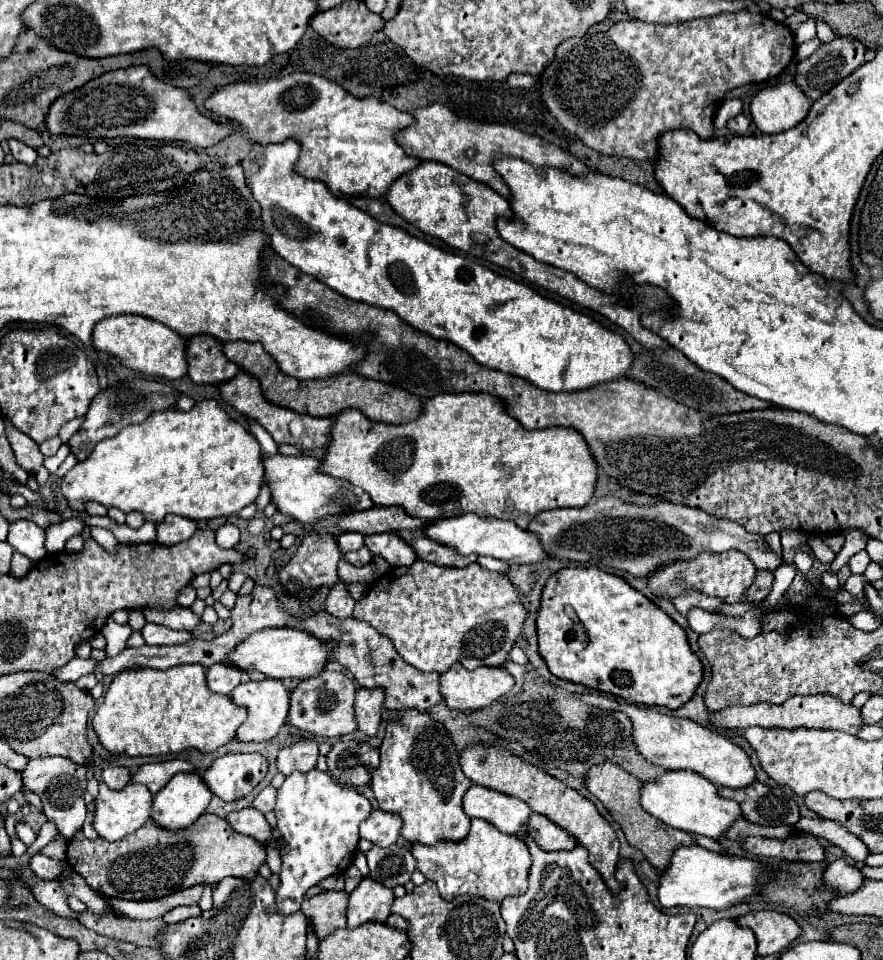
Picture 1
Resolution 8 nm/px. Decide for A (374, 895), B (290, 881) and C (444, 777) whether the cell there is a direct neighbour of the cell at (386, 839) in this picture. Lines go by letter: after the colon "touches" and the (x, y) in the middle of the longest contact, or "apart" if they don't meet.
A: apart
B: touches (361, 822)
C: touches (398, 816)

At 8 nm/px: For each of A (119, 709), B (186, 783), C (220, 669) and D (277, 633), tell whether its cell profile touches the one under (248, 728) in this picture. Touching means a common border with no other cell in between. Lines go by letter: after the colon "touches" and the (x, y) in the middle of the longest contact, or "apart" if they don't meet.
A: touches (239, 706)
B: apart
C: touches (234, 688)
D: touches (275, 678)

